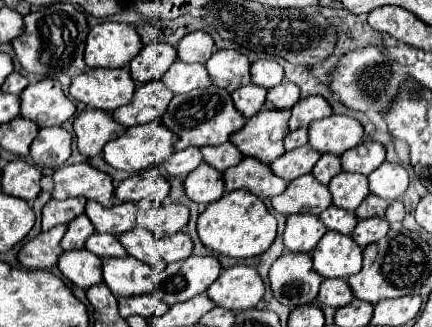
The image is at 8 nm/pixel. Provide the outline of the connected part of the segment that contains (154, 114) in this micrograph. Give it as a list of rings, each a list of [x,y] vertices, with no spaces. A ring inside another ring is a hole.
[[[160,80],[140,84],[134,92],[132,102],[114,110],[112,118],[126,128],[152,122],[159,117],[159,114],[162,116],[166,112],[172,96],[174,94]]]

